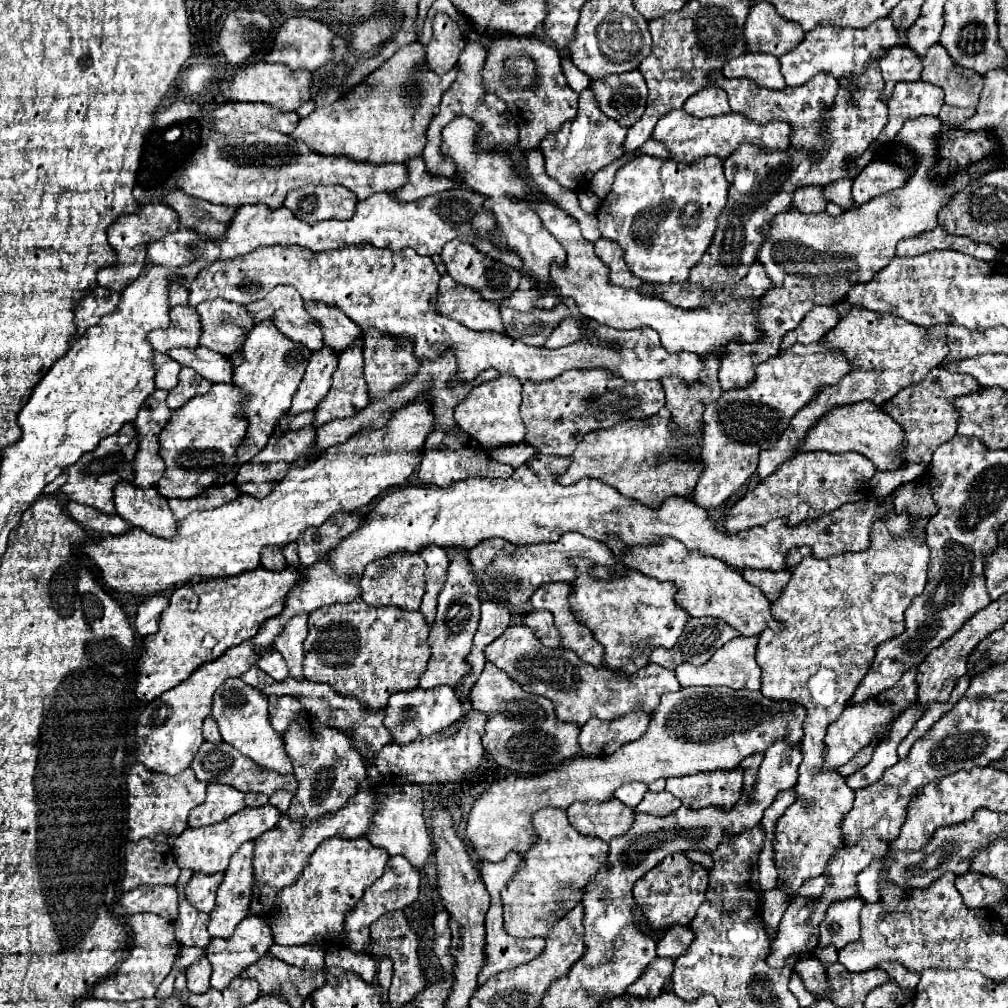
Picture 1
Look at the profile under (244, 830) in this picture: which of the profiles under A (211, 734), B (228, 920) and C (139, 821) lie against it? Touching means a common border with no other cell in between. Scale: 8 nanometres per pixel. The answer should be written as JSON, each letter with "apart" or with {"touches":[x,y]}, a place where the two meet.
{"A":"apart","B":{"touches":[235,852]},"C":{"touches":[179,835]}}

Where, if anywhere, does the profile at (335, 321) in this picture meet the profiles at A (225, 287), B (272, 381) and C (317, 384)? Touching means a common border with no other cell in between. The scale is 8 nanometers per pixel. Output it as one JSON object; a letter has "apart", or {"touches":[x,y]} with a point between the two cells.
{"A":{"touches":[335,307]},"B":"apart","C":{"touches":[331,349]}}

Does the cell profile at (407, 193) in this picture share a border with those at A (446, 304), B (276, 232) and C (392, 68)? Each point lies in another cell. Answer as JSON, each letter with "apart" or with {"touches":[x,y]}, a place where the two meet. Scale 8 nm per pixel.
{"A":"apart","B":{"touches":[423,196]},"C":{"touches":[411,158]}}

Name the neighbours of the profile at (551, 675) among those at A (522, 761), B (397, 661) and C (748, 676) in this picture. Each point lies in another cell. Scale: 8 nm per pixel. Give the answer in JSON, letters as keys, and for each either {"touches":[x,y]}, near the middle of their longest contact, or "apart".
{"A":{"touches":[534,693]},"B":"apart","C":{"touches":[677,679]}}

